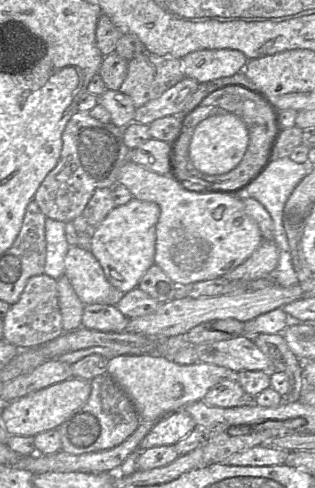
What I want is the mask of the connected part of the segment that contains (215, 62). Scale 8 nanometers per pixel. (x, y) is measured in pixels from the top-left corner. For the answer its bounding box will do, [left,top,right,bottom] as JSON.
[181,49,248,83]

